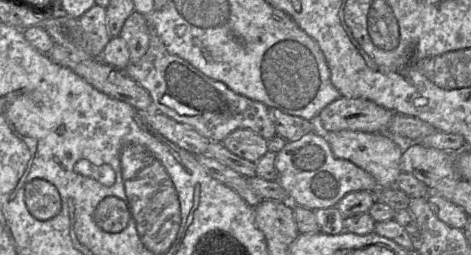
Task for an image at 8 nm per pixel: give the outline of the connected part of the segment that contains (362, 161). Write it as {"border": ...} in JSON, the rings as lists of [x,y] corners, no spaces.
{"border":[[[351,130],[328,132],[325,139],[328,141],[335,157],[349,160],[368,172],[374,177],[379,188],[395,186],[396,179],[401,172],[402,146],[403,142],[407,142],[406,140],[394,138],[389,133],[369,133]]]}

